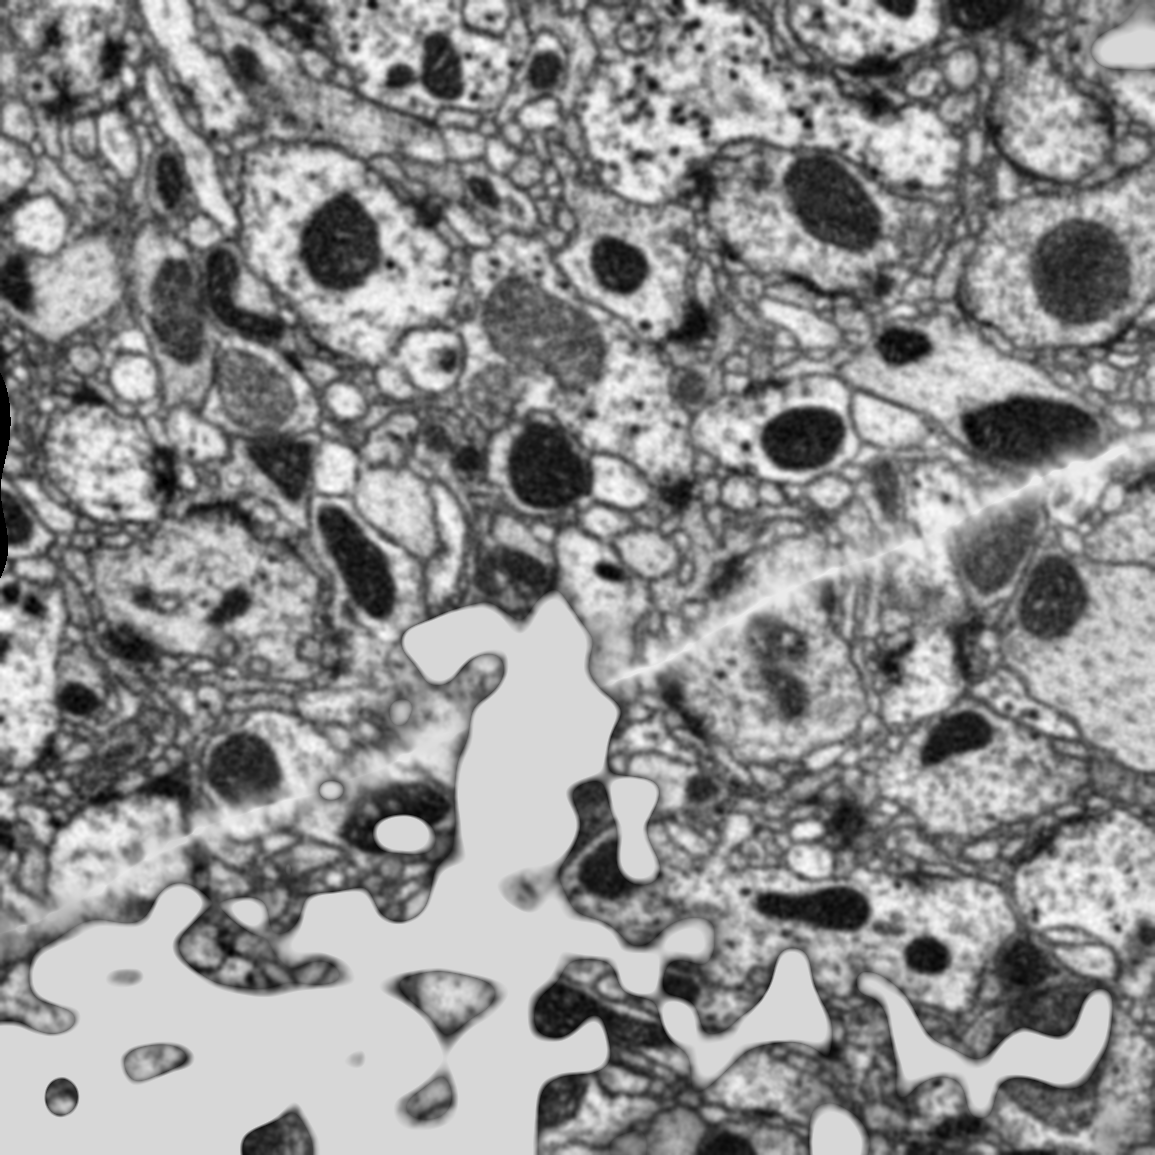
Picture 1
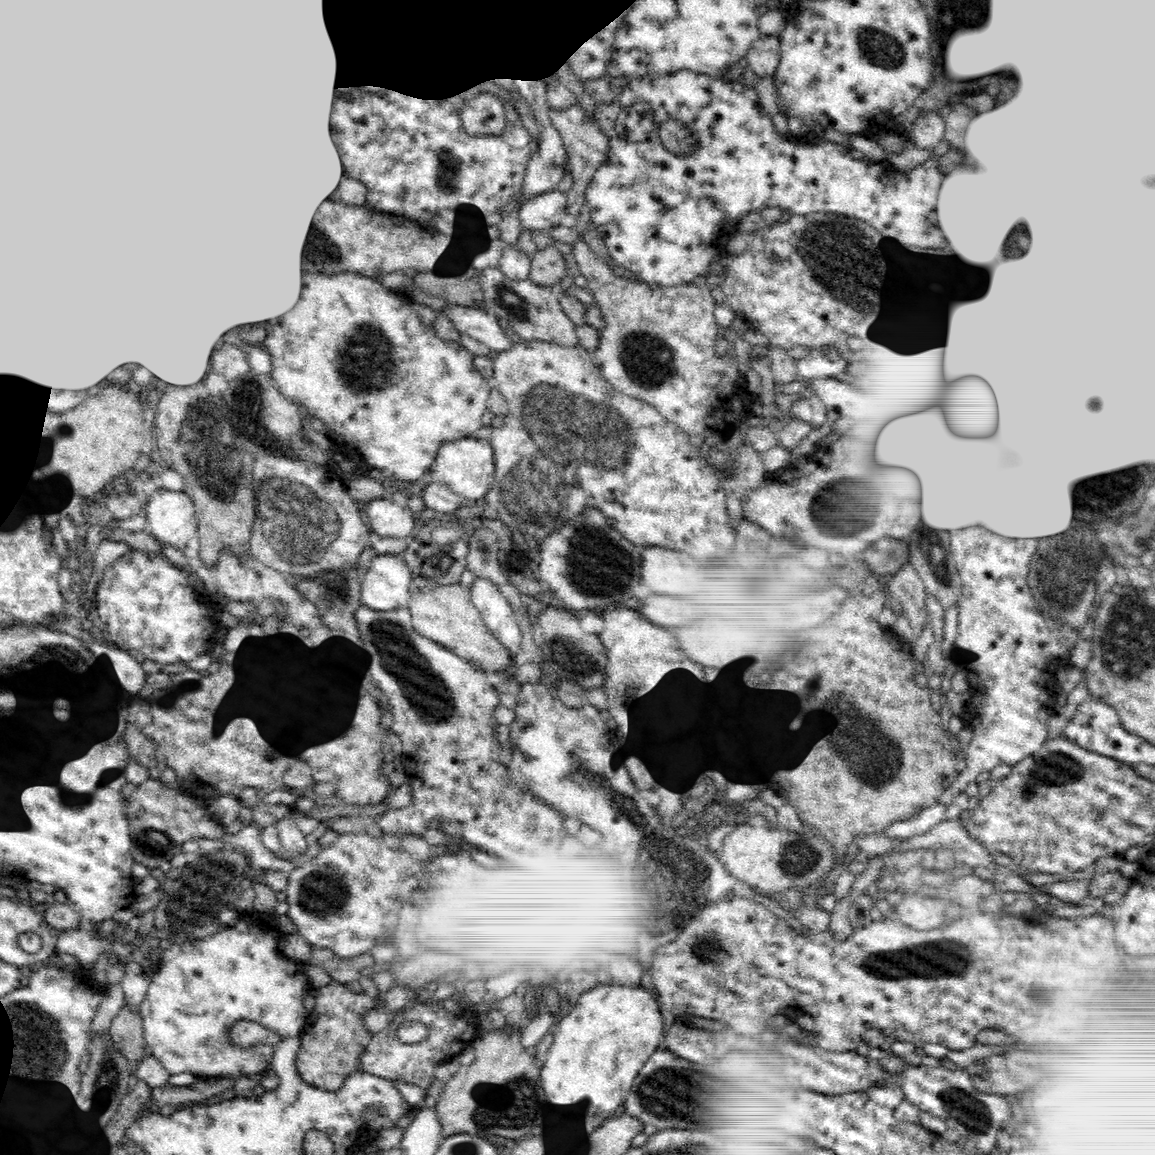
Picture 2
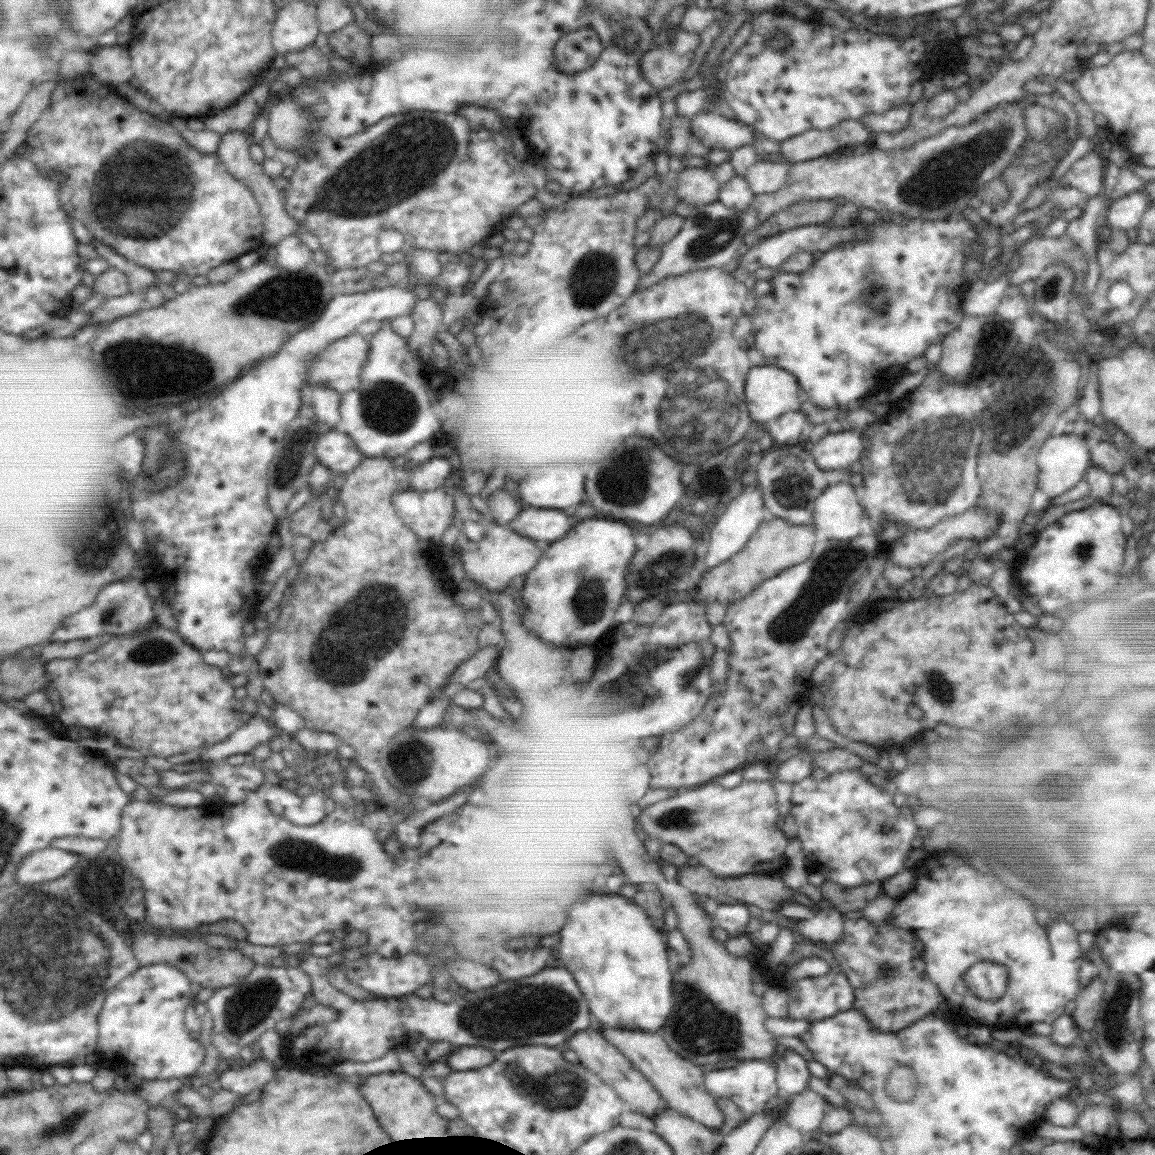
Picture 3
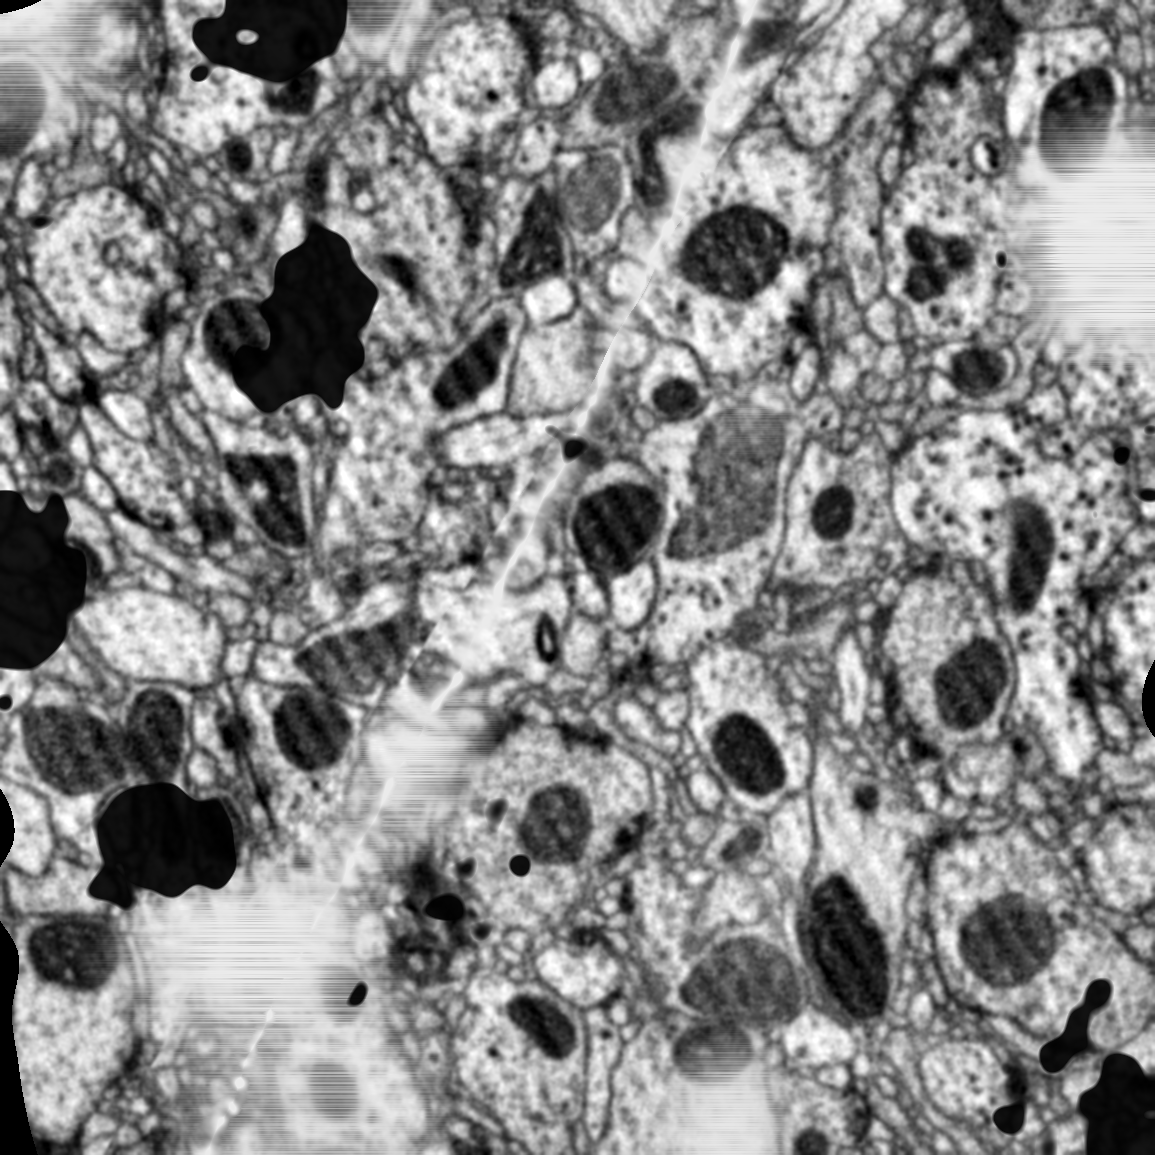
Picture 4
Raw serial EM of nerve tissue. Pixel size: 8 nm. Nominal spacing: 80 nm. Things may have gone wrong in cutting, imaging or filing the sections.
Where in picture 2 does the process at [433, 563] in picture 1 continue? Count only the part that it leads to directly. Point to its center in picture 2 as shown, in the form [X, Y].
[494, 610]

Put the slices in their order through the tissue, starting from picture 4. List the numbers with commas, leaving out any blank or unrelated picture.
4, 1, 2, 3

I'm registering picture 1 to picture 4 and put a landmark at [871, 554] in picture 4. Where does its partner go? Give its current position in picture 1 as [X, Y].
[672, 243]

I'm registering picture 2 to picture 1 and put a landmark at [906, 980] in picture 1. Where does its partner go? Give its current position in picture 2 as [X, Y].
[1023, 1023]

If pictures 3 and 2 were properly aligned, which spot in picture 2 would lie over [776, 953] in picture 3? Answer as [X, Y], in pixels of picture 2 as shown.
[448, 1023]

